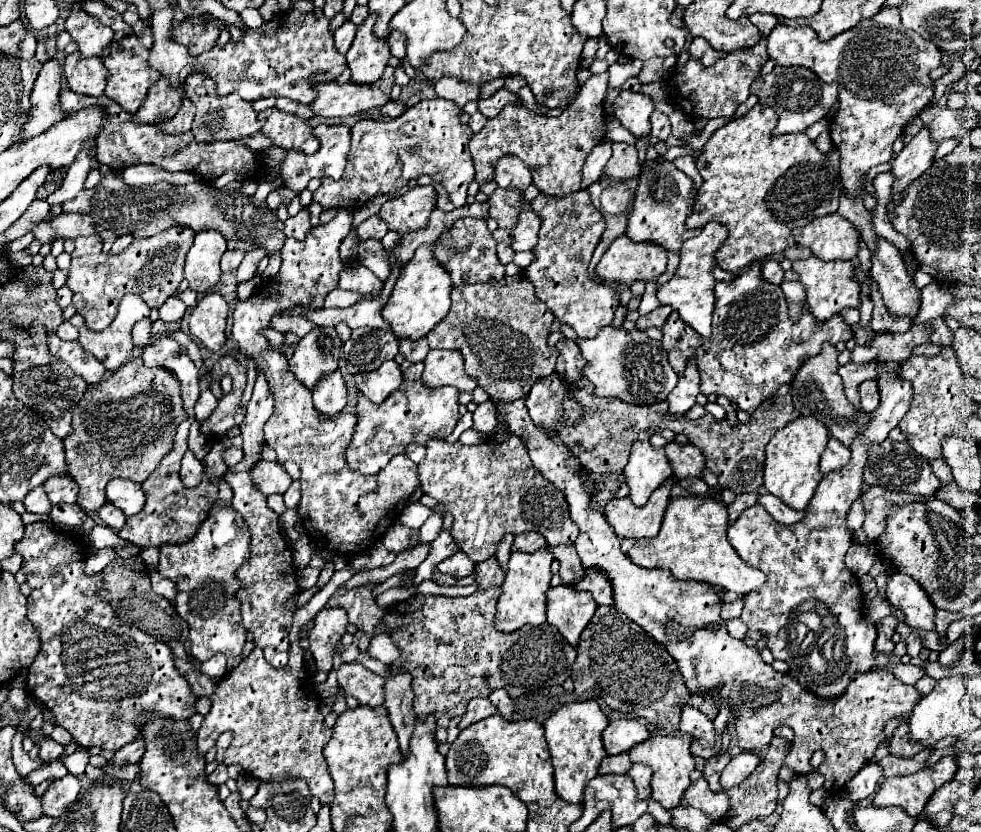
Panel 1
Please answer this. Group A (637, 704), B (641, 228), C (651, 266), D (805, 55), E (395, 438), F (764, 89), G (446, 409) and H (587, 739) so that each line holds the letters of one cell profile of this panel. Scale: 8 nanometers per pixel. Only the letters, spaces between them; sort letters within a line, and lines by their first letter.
A
B
C
D
E G
F
H

